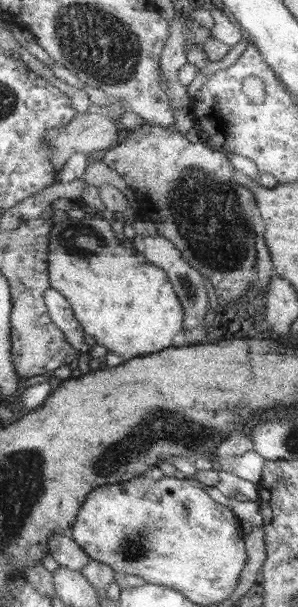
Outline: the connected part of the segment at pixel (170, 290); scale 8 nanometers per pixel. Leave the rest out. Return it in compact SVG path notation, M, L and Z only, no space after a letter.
M99 215L67 218L53 223L49 232L50 285L71 303L83 330L103 345L108 352L117 353L126 360L161 352L174 345L174 336L184 329L185 313L169 275L141 259L137 244L117 238L111 222Z

